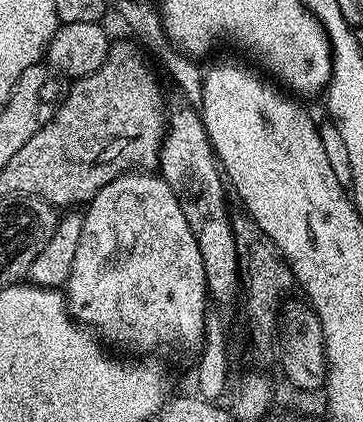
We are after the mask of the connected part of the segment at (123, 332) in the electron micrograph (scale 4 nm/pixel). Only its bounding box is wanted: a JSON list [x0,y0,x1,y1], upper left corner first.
[64,172,208,355]

